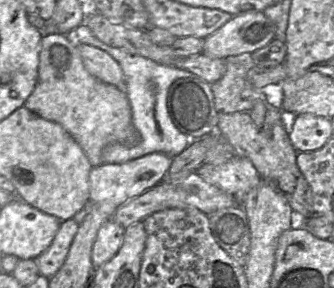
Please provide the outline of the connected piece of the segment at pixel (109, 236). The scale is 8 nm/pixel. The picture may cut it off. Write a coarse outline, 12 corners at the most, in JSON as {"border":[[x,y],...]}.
{"border":[[113,219],[102,224],[91,259],[95,268],[112,259],[125,228]]}

